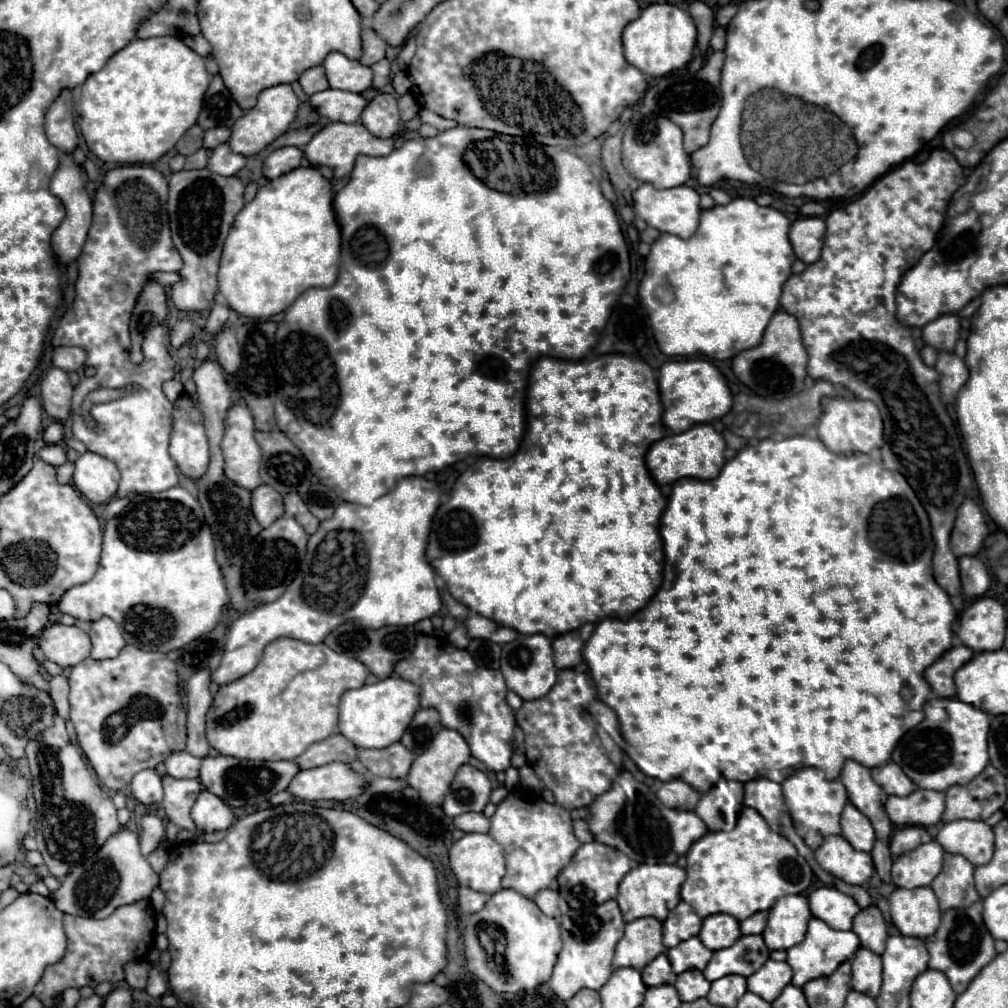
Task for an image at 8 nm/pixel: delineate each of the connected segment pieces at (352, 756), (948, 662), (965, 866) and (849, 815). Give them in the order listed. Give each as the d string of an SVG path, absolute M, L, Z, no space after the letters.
M333 734L321 742L311 744L301 756L295 758L295 764L303 770L303 768L317 768L337 760L343 760L347 764L357 760L355 744L343 738L343 734Z
M953 646L943 654L943 658L935 660L927 670L925 670L925 680L929 682L931 690L939 698L953 698L955 696L955 684L953 684L953 674L973 658L973 650L967 646Z
M945 852L943 870L931 882L941 910L967 908L979 900L979 894L973 886L973 872L975 866L967 858Z
M847 804L841 814L841 836L847 838L855 850L863 852L869 852L875 842L875 830L869 818L851 804Z

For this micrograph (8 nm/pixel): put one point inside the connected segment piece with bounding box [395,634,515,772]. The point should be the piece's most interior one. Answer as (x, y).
(471, 700)

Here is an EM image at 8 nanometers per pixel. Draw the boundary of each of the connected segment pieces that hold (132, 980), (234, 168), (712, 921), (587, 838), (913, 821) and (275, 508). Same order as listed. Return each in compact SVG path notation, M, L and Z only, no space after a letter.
M131 960L125 964L125 982L135 990L135 988L145 988L147 984L147 972L149 964L147 962L137 962Z
M225 142L223 146L217 146L209 158L207 170L219 174L219 176L233 176L245 166L247 158L243 154L235 154L229 144Z
M711 914L703 920L703 928L699 932L699 940L709 950L721 950L731 946L741 936L739 920L731 914Z
M573 820L573 830L575 830L575 836L579 838L579 842L593 842L593 834L589 832L589 826L585 820Z
M915 790L899 798L889 796L885 802L887 816L897 826L931 826L941 820L945 808L945 794L937 790Z
M263 484L263 486L253 490L251 510L253 510L257 522L263 528L267 528L283 514L283 498L281 498L281 494L277 490Z

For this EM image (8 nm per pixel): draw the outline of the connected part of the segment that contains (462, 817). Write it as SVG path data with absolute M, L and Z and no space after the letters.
M459 814L453 824L463 832L489 832L489 820L483 814Z

